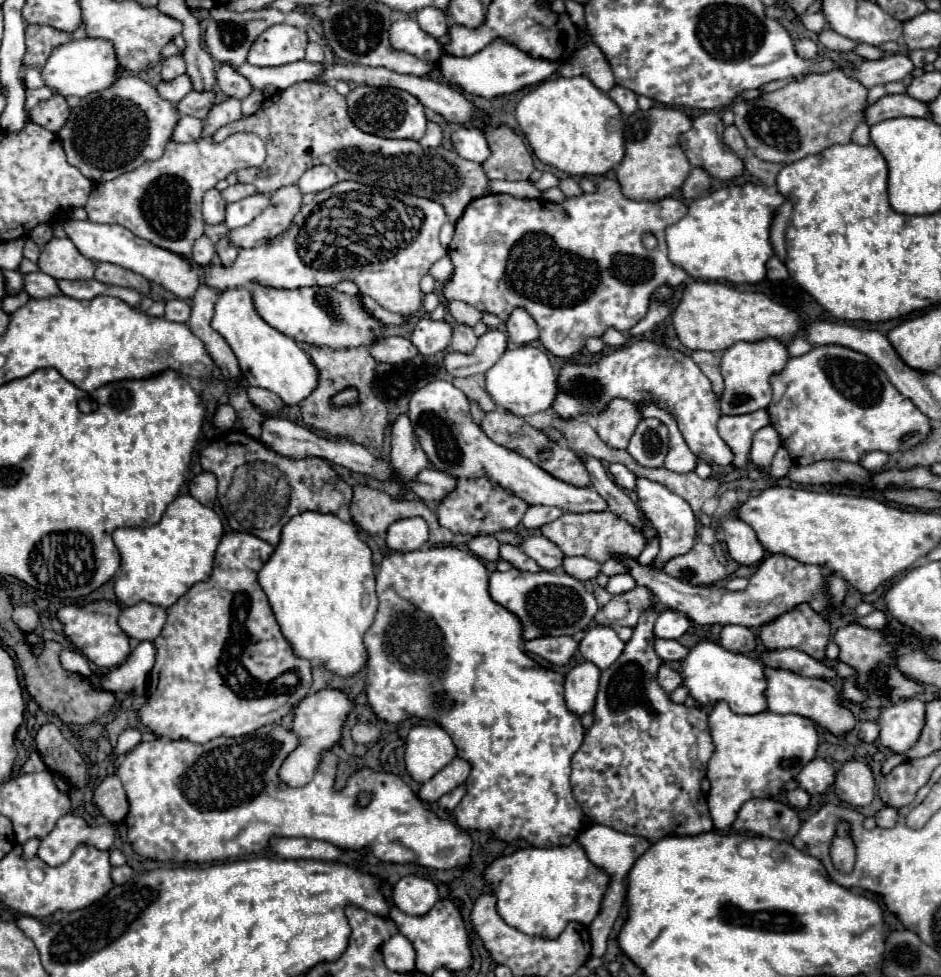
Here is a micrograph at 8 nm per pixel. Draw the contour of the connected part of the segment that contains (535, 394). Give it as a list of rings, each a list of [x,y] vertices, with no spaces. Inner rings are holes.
[[[518,346],[514,350],[506,350],[502,358],[486,372],[486,390],[502,410],[510,410],[516,416],[544,412],[552,406],[552,400],[556,400],[556,372],[544,350],[534,346]]]

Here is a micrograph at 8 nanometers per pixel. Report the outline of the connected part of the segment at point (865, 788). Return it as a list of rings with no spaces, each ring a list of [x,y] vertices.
[[[846,762],[836,774],[836,794],[850,806],[868,806],[876,794],[876,782],[872,770],[864,762]]]

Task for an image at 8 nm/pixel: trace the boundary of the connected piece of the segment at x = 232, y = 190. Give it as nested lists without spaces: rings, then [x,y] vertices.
[[[234,184],[234,186],[228,186],[224,192],[222,192],[222,196],[228,200],[228,202],[236,202],[236,200],[242,200],[242,198],[246,198],[246,196],[250,196],[250,194],[254,194],[256,192],[256,186],[252,186],[252,184]]]

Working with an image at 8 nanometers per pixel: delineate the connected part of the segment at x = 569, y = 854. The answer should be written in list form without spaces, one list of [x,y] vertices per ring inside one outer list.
[[[572,842],[560,848],[522,848],[514,854],[500,856],[484,868],[484,882],[496,896],[496,908],[506,924],[524,934],[556,938],[568,922],[588,926],[598,914],[608,876],[596,868],[584,850]]]

